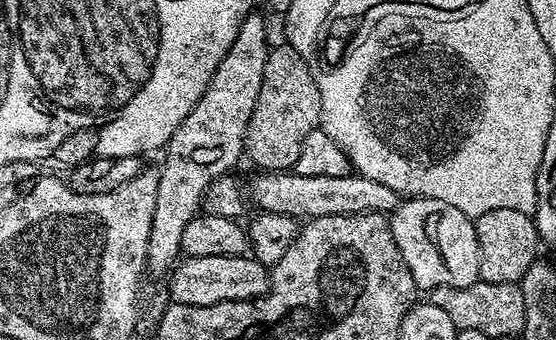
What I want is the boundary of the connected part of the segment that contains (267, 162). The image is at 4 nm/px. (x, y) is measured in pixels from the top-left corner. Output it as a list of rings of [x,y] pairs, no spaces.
[[[287,43],[270,48],[269,58],[263,67],[263,83],[259,87],[259,99],[255,103],[255,111],[251,111],[251,119],[245,132],[246,158],[250,157],[261,171],[289,171],[294,168],[299,159],[299,151],[303,151],[303,139],[311,135],[313,129],[321,123],[321,86],[318,78],[313,78],[309,70],[310,62],[301,57]]]

